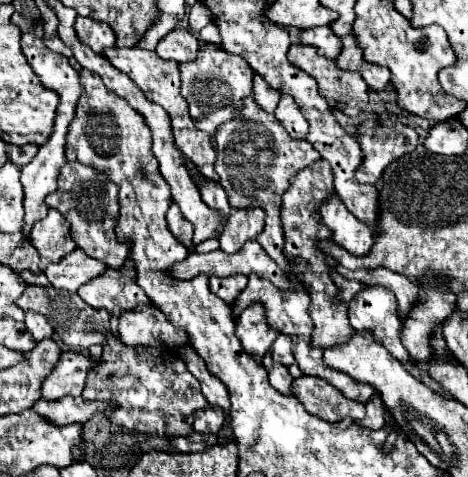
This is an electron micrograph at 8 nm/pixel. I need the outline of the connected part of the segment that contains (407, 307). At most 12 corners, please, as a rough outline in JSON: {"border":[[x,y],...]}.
{"border":[[387,268],[352,271],[347,279],[393,291],[401,319],[419,303],[419,285]]}

